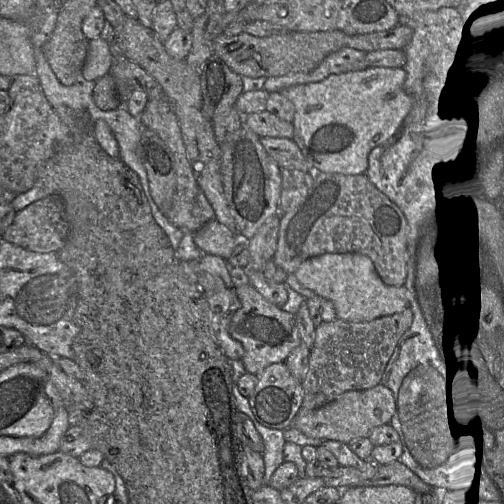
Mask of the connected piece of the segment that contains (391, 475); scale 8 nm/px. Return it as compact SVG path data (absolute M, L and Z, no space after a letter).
M399 460L378 465L376 474L363 486L402 485L419 494L430 493L434 487L428 485Z

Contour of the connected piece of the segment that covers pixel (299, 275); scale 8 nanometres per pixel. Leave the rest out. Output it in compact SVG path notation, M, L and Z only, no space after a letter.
M326 253L308 258L294 272L297 280L319 296L330 300L337 318L350 322L370 321L409 307L404 286L388 286L378 276L371 259L360 253Z

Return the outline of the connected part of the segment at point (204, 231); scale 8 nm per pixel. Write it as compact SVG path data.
M216 220L204 224L193 236L194 243L203 252L227 260L236 246L236 234Z

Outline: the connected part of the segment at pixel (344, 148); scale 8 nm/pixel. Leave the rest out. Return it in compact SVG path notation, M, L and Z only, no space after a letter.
M368 66L361 70L332 74L319 82L292 85L280 90L295 108L292 140L312 165L314 173L344 175L366 173L370 151L376 146L387 143L398 134L412 109L413 98L404 88L406 77L403 66Z

